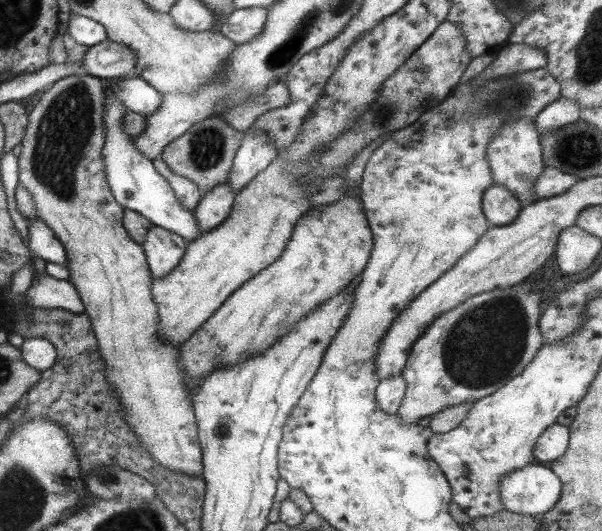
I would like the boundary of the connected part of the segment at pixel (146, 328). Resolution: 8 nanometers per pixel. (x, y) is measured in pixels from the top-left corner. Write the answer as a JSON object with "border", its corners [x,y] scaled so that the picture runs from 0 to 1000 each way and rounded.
{"border":[[[123,137],[121,141],[106,145],[88,156],[88,160],[76,164],[71,173],[68,173],[63,190],[56,196],[56,203],[45,215],[47,230],[40,247],[40,256],[32,269],[35,284],[27,296],[27,301],[30,303],[30,347],[48,360],[55,373],[63,412],[88,435],[90,444],[106,465],[111,486],[110,503],[115,508],[116,518],[113,531],[126,544],[131,563],[136,567],[140,588],[148,599],[151,620],[154,621],[159,644],[163,646],[163,659],[176,684],[176,699],[173,699],[173,704],[176,706],[174,721],[184,729],[184,736],[191,740],[194,755],[198,755],[201,766],[204,766],[204,780],[201,780],[204,782],[204,793],[219,806],[221,817],[226,819],[224,827],[231,831],[231,838],[244,849],[244,857],[248,857],[251,864],[266,872],[269,878],[281,881],[284,887],[301,889],[307,895],[321,896],[322,900],[334,900],[334,846],[327,832],[324,783],[321,783],[321,766],[314,742],[311,742],[311,734],[307,734],[307,710],[302,704],[302,687],[299,687],[296,676],[292,676],[297,650],[286,650],[286,646],[279,646],[279,642],[272,642],[272,638],[266,638],[262,631],[259,631],[259,608],[262,597],[257,571],[254,571],[254,565],[251,563],[251,522],[246,514],[241,478],[238,476],[233,460],[224,458],[213,444],[208,431],[204,431],[203,397],[206,392],[188,375],[174,337],[174,320],[169,301],[169,281],[174,269],[174,237],[171,228],[174,185],[171,151],[150,143],[145,137]]]}

